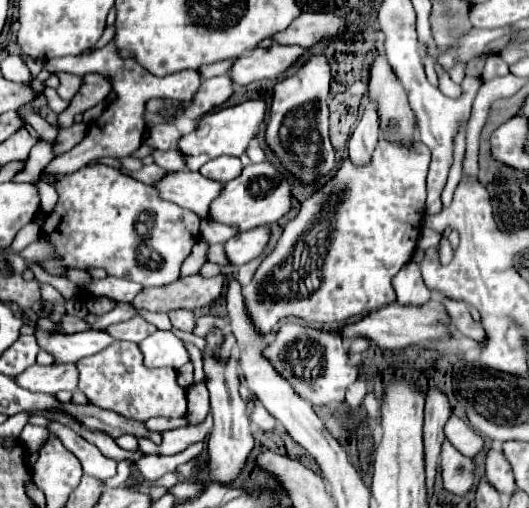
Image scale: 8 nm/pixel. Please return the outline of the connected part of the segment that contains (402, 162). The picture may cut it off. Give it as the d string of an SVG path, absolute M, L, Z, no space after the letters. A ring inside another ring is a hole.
M380 140L368 164L354 166L350 158L346 158L334 178L326 182L326 192L322 192L320 186L300 204L298 216L286 224L276 248L256 270L254 280L242 288L250 320L254 320L254 326L262 336L266 336L282 318L288 316L316 324L344 322L352 316L378 310L396 300L392 278L404 264L410 262L420 236L426 202L428 162L430 150L420 140L410 144ZM320 220L332 222L330 242L326 244L326 258L322 264L320 288L298 300L272 302L262 298L262 284L270 280L274 270L278 270L286 258L292 256L304 232L314 228L314 224Z

